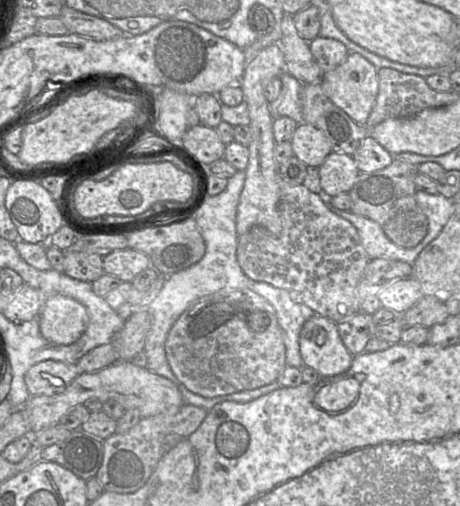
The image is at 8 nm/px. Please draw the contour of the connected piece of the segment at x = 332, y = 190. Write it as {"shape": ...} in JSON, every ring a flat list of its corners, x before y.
{"shape":[[332,151,319,167,320,185,326,196,348,193,360,171,351,155]]}

